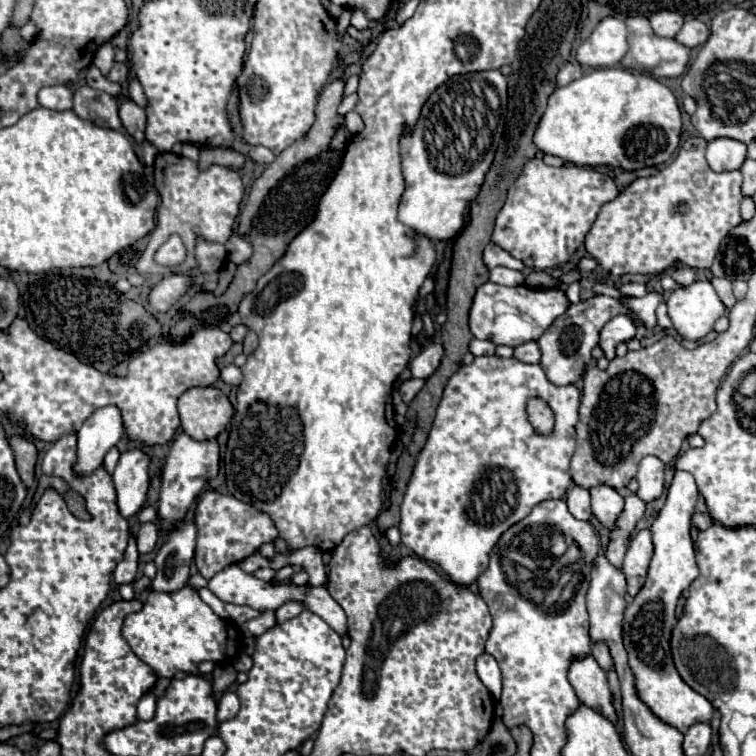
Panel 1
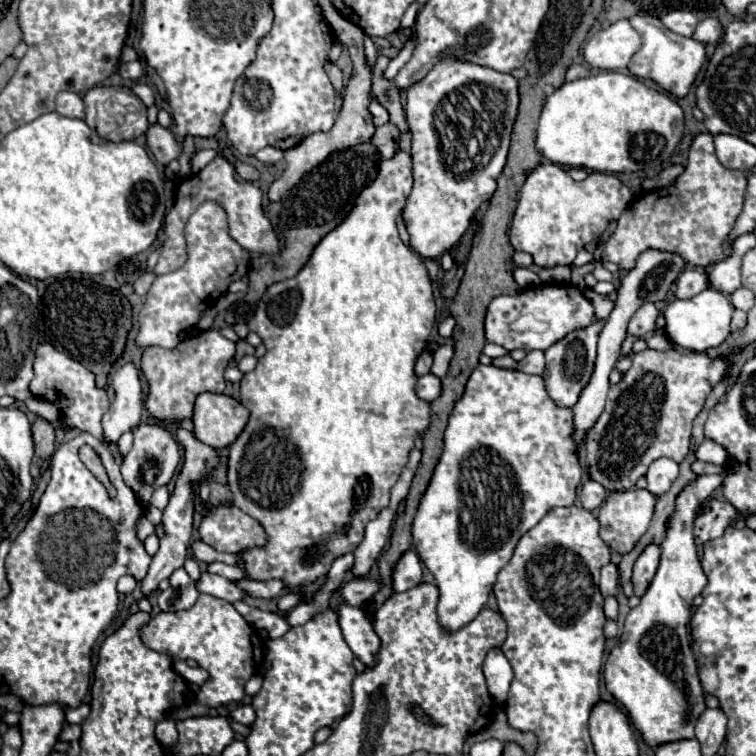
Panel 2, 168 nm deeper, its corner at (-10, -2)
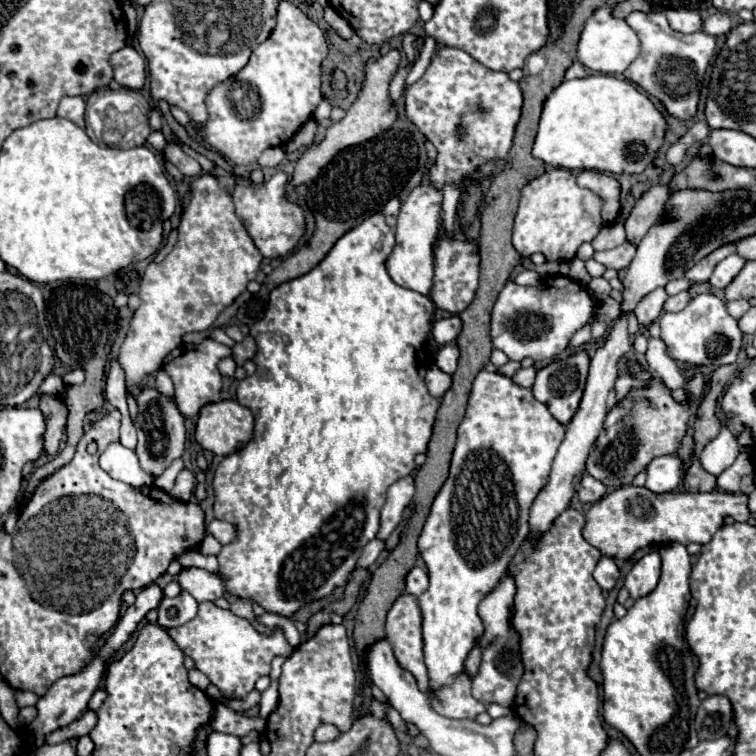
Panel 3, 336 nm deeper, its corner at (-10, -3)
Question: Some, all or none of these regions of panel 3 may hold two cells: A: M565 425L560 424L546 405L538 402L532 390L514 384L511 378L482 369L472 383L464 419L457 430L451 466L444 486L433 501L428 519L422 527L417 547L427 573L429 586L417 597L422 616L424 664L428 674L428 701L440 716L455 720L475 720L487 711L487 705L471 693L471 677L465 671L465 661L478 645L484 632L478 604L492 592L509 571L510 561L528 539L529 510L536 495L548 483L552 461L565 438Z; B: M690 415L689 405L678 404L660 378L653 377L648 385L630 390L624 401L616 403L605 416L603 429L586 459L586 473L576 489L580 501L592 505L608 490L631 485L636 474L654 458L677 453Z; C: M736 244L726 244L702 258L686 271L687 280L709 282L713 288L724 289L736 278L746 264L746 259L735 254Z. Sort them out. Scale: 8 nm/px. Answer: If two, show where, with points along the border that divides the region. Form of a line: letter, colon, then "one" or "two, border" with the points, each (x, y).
A: one
B: two, border (586, 473), (599, 479), (608, 489)
C: two, border (734, 253), (724, 257), (713, 268), (708, 281)

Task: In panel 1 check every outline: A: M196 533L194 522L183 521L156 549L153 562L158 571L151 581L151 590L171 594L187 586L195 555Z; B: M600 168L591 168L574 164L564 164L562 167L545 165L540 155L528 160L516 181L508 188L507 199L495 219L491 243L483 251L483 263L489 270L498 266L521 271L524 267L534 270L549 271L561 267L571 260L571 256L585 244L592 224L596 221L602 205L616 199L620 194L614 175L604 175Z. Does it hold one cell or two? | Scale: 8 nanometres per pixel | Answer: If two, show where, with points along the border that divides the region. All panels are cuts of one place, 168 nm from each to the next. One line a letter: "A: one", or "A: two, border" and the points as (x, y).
A: one
B: two, border (491, 242), (517, 258), (525, 266)

